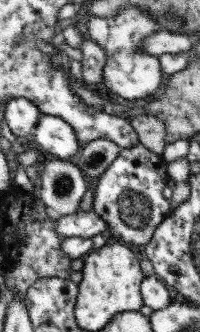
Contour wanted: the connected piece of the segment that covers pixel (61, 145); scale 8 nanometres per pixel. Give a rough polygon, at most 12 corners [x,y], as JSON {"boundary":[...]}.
{"boundary":[[40,115],[34,143],[56,159],[81,150],[75,130],[60,118]]}

